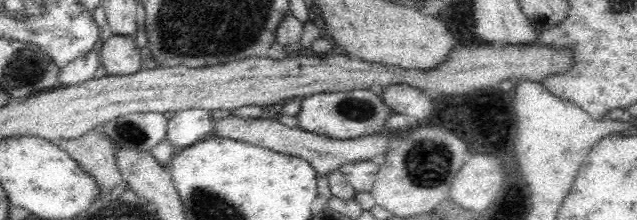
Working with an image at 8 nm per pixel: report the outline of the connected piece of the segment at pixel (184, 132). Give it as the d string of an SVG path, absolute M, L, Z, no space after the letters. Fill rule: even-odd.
M187 109L175 113L168 121L165 141L176 150L182 150L212 135L211 113L203 109Z

